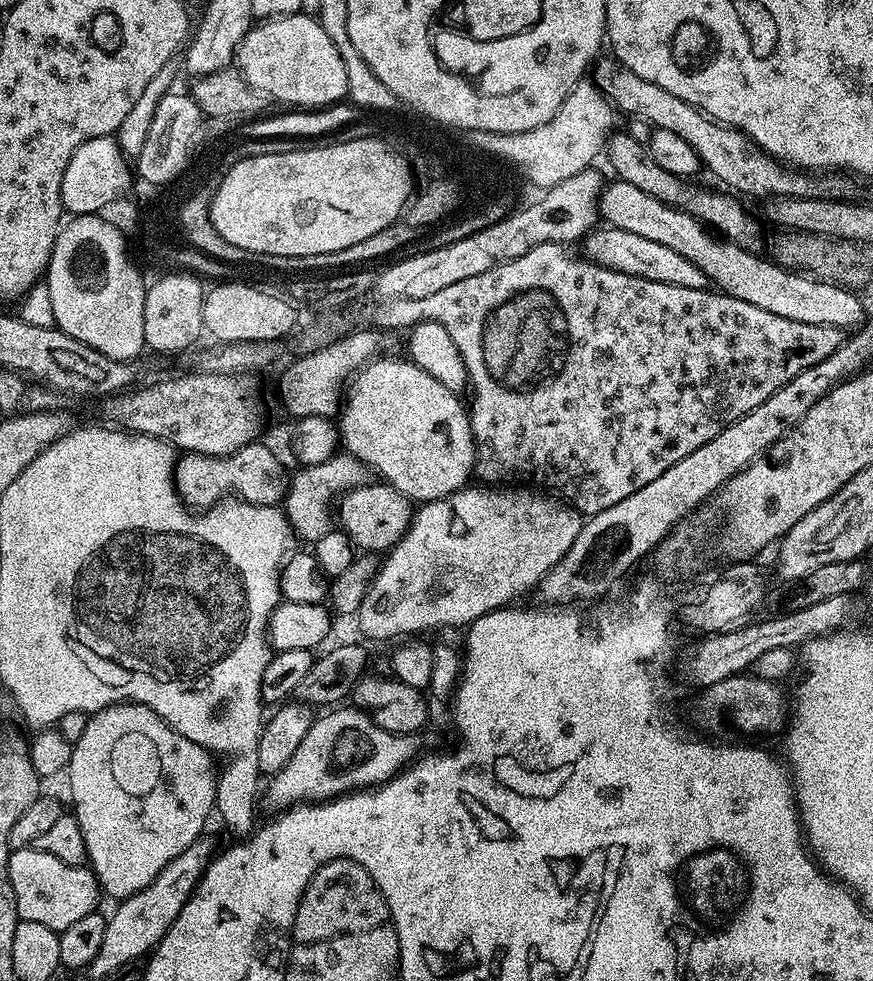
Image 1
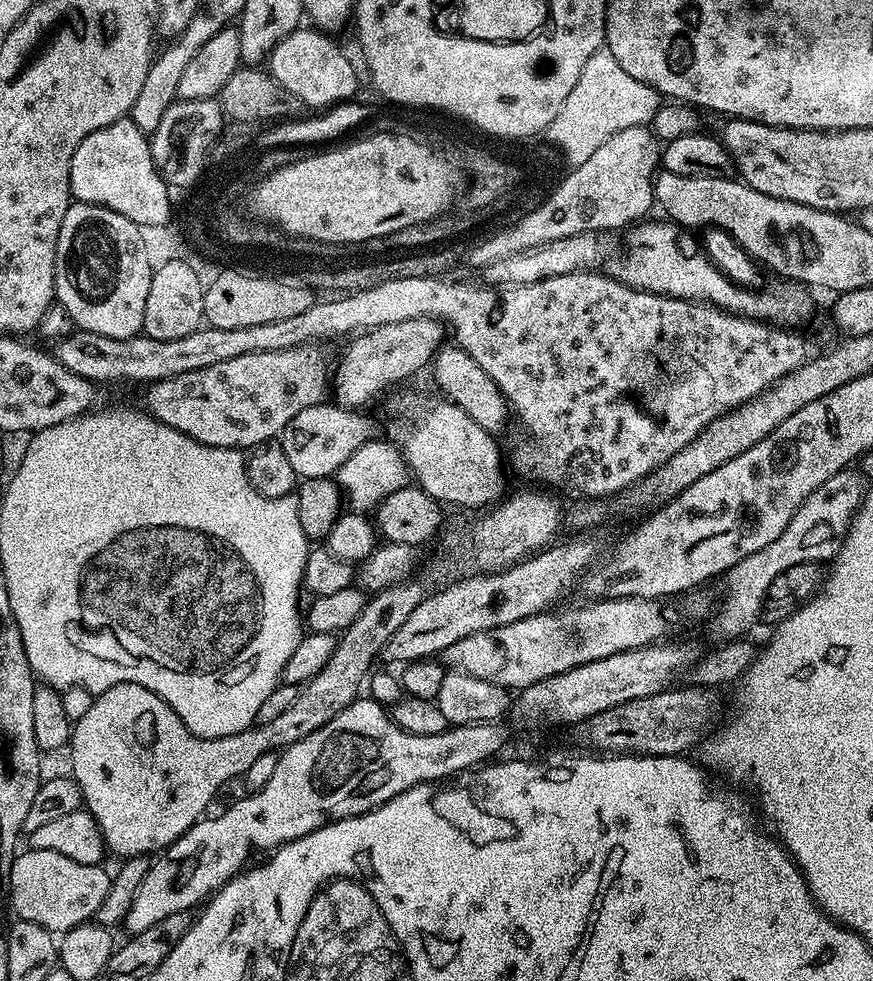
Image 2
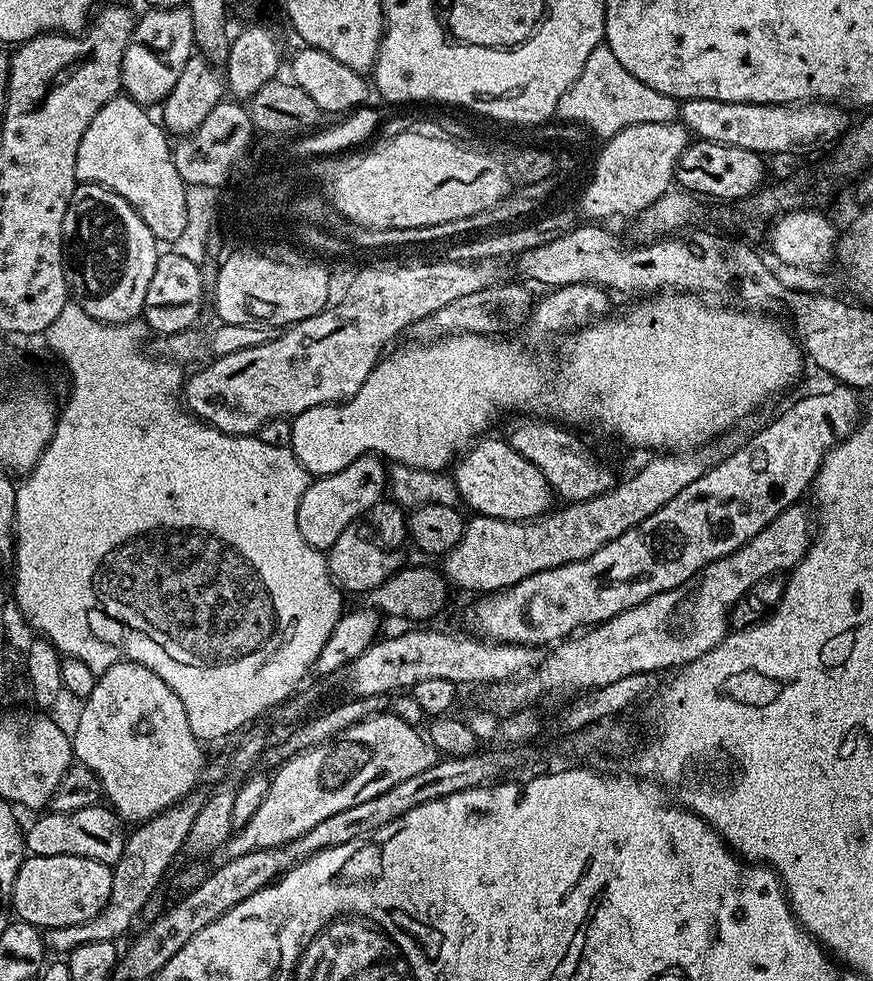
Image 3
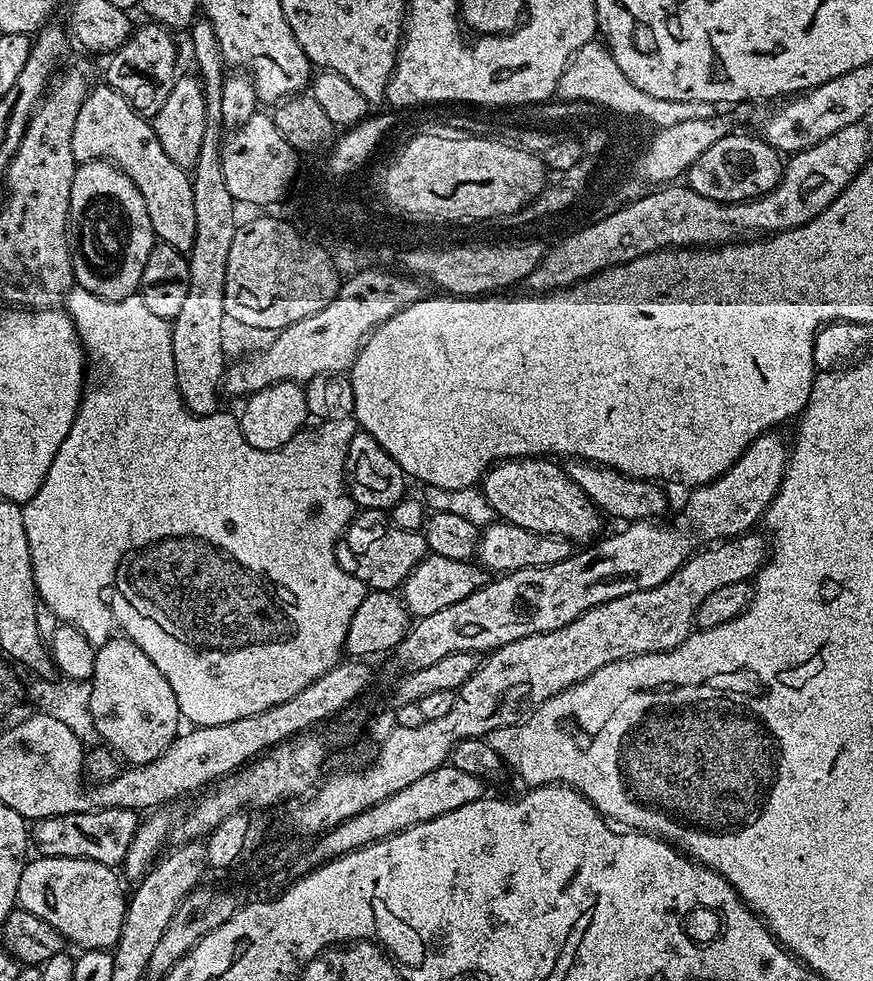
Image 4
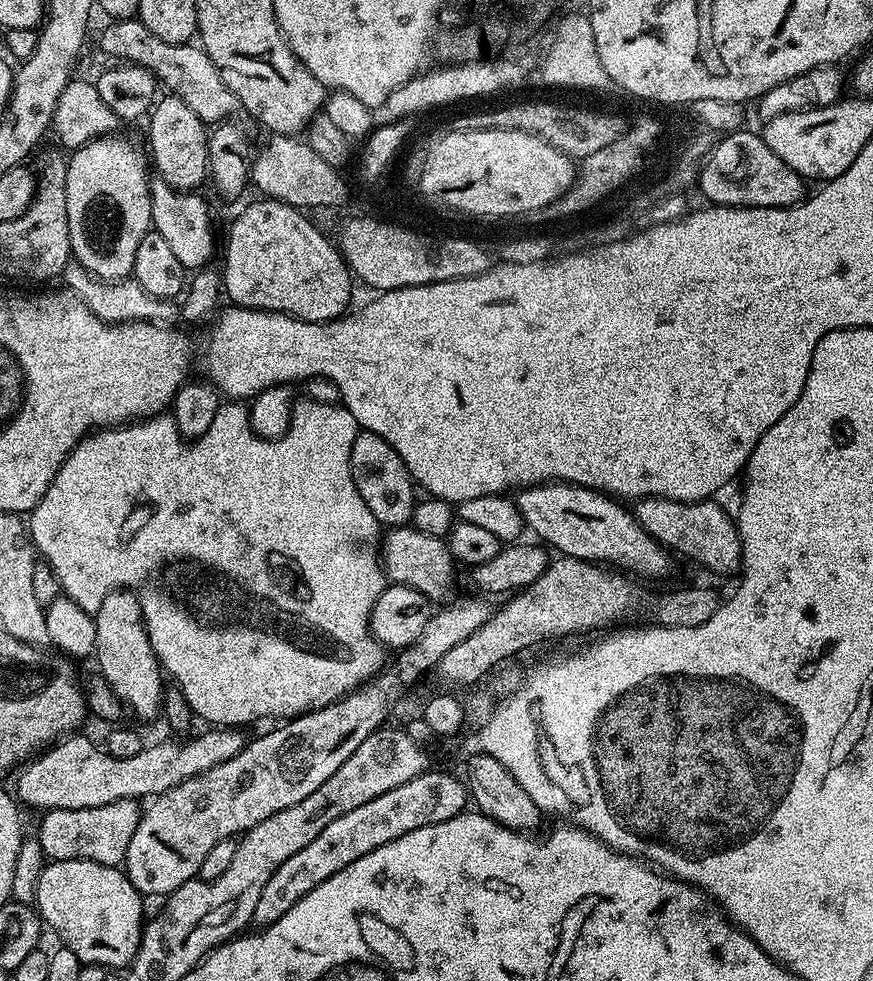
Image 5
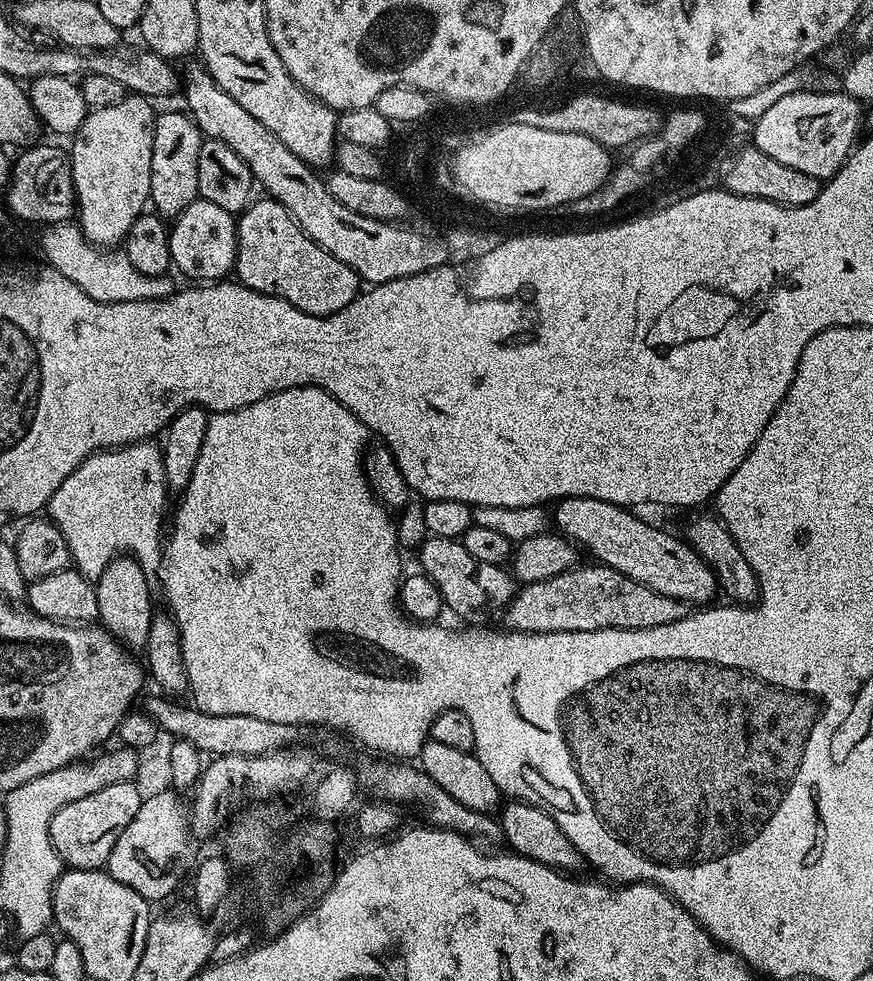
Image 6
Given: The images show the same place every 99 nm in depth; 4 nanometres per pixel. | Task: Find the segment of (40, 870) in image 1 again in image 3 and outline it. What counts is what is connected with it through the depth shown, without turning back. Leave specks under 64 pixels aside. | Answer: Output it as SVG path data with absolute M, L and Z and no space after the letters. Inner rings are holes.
M29 855L14 878L11 911L38 929L74 926L94 918L110 898L112 869L102 862L77 856Z

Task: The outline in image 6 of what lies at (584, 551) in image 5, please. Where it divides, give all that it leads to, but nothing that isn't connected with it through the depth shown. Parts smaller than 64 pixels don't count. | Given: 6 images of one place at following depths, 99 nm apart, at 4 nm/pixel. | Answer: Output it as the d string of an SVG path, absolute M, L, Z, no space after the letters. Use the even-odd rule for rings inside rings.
M571 496L559 501L555 508L555 531L583 551L585 548L592 555L589 557L593 561L618 570L618 574L626 574L626 578L634 578L634 582L642 582L642 586L650 586L650 590L658 590L658 594L683 600L689 606L707 605L718 596L715 574L707 562L690 547L687 539L680 537L679 540L647 524L642 517L632 513L635 511L618 504L602 502L598 498Z

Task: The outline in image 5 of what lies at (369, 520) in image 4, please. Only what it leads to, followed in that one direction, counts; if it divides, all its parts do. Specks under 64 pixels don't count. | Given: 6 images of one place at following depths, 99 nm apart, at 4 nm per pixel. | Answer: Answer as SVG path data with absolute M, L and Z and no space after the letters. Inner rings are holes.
M411 526L389 527L383 533L378 555L384 575L391 583L410 586L433 602L449 599L447 596L451 594L452 583L456 580L458 562L450 554L447 539L422 534L422 530Z

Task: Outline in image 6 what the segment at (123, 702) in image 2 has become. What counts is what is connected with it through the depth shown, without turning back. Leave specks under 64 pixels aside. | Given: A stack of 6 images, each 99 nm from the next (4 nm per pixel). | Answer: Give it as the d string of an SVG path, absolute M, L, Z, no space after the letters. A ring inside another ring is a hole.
M123 554L113 558L104 567L102 574L94 582L98 598L98 620L125 648L143 649L148 642L150 622L154 615L152 609L152 588L149 573L130 556Z

